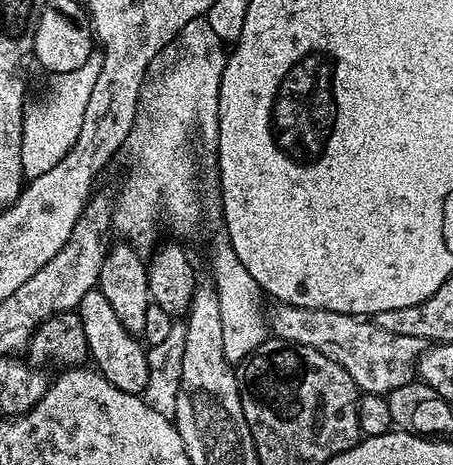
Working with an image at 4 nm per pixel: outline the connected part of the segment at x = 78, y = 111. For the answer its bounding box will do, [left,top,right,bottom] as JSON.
[22,53,101,179]

